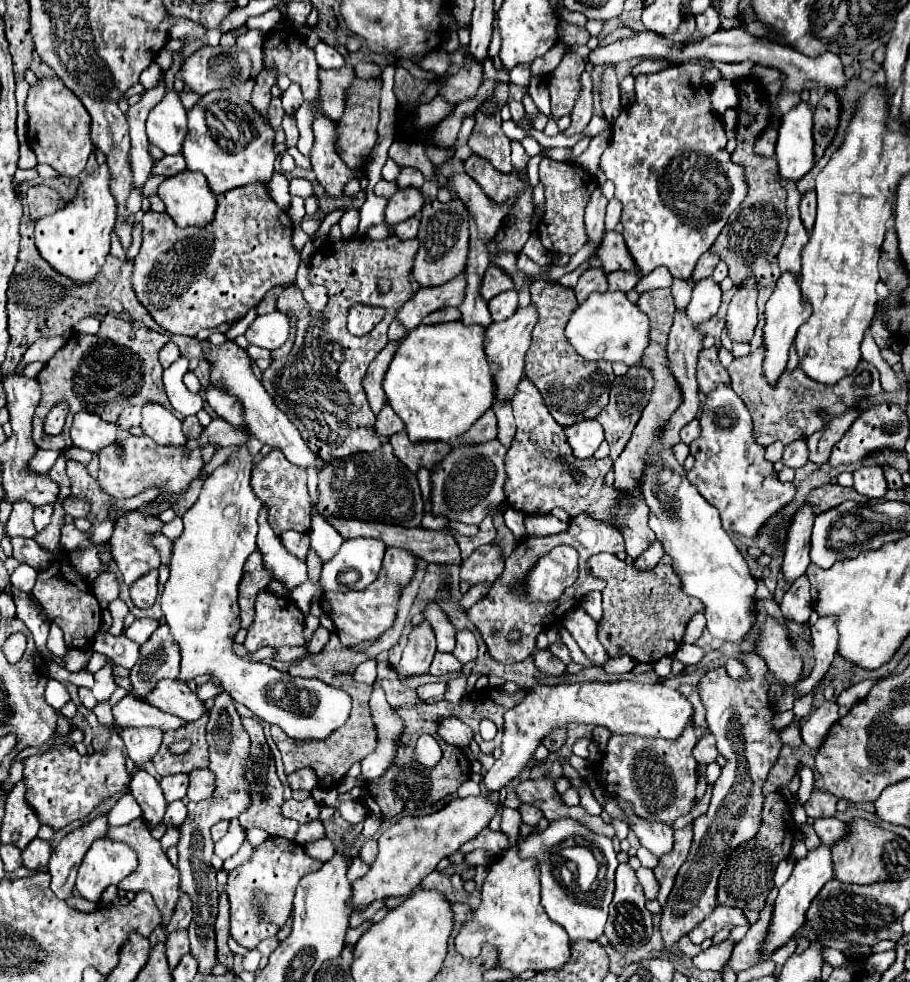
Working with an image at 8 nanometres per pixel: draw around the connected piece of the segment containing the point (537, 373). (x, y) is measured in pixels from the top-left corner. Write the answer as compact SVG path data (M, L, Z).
M496 252L490 254L492 264L504 270L514 282L514 290L520 290L524 284L530 284L530 298L538 312L538 322L532 330L532 344L526 354L526 376L528 380L540 390L546 408L554 416L554 420L560 426L572 426L576 422L596 418L608 404L608 392L614 382L612 364L608 362L588 362L580 358L568 338L564 336L564 328L568 324L568 318L576 310L578 302L572 290L560 286L560 284L548 284L544 280L530 280L528 274L524 274L516 264L518 254L516 252Z

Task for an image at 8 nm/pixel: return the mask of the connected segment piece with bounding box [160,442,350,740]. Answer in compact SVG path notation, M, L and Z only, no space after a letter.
M248 442L238 446L238 452L230 454L228 460L216 468L202 486L200 498L196 504L186 510L182 516L184 532L174 540L172 558L170 558L170 576L164 584L164 592L160 598L164 618L172 630L172 636L180 644L182 664L178 680L186 682L196 678L198 674L210 674L220 680L220 686L234 698L234 702L246 706L254 718L280 726L288 738L292 740L326 740L332 732L346 724L350 714L350 698L344 690L328 686L316 678L292 678L288 672L280 672L262 662L250 662L238 658L232 652L234 634L240 630L238 618L238 584L242 578L242 568L246 558L256 550L256 534L258 534L258 512L262 508L260 500L252 492L250 486L250 472L254 468L252 454Z

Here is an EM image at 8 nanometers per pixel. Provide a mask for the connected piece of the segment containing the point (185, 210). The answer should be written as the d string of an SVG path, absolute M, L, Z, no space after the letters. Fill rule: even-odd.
M184 170L166 178L158 188L158 196L174 224L180 228L206 226L212 222L212 214L216 212L216 196L208 190L200 172Z

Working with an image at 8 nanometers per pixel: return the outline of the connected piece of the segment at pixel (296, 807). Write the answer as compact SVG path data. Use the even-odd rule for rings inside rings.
M310 796L306 798L304 802L296 802L296 800L286 800L284 806L282 806L282 814L286 818L292 818L300 824L304 822L310 822L310 820L316 820L318 814L320 814L320 804Z

